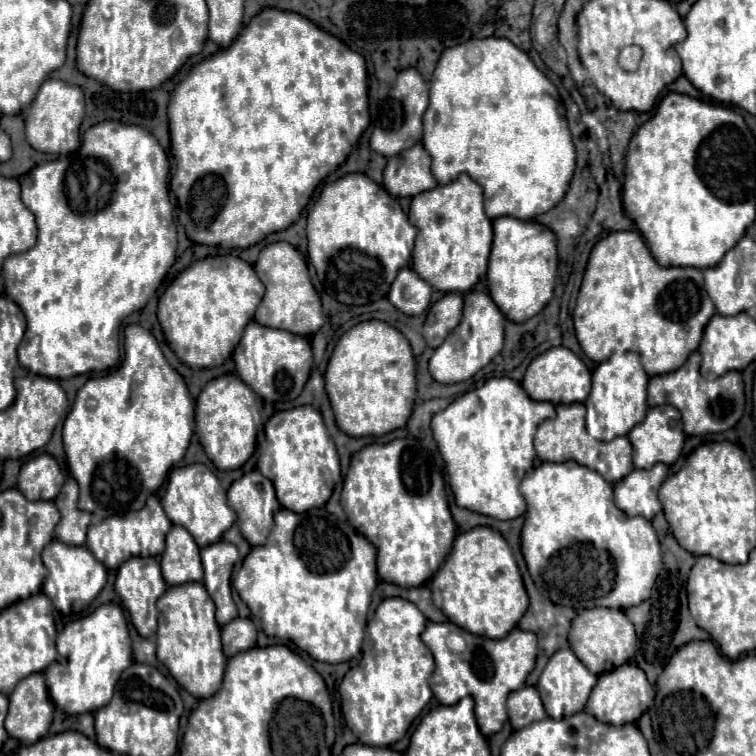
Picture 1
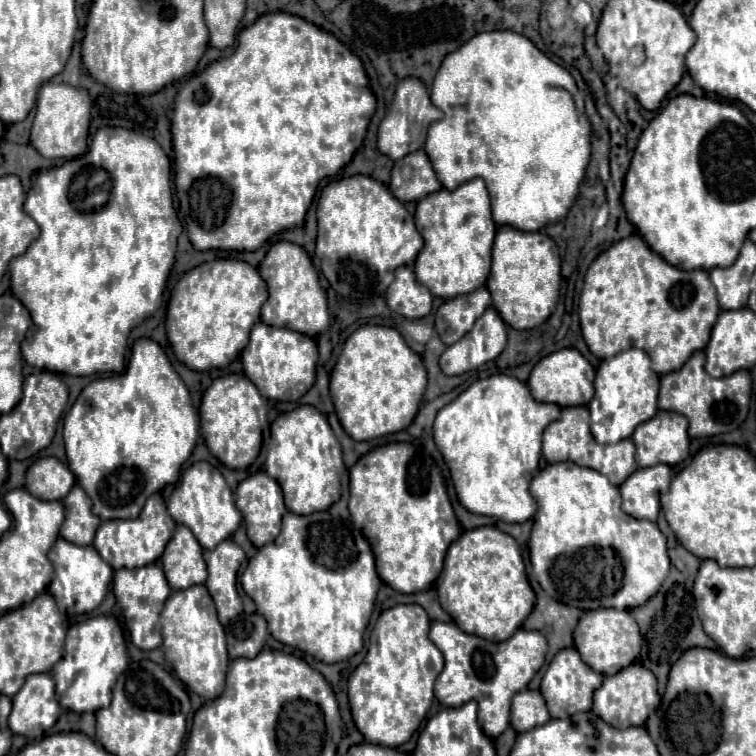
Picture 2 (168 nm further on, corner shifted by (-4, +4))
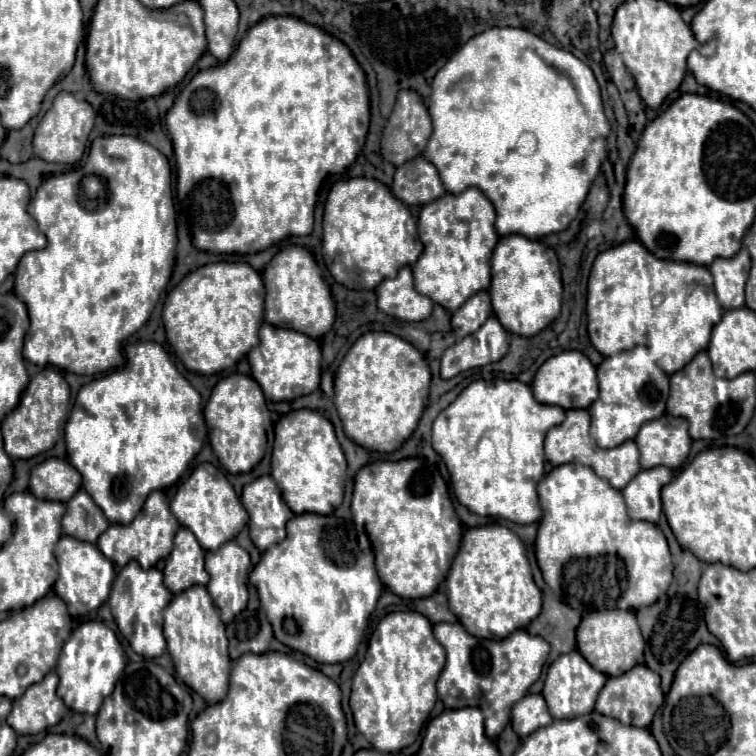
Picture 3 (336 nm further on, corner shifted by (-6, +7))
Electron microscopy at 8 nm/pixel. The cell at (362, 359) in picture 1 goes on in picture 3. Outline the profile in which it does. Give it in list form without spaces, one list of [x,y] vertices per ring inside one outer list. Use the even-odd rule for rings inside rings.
[[[387,331],[363,333],[335,373],[335,407],[345,435],[357,445],[381,453],[401,447],[419,423],[429,383],[429,365],[411,343]]]

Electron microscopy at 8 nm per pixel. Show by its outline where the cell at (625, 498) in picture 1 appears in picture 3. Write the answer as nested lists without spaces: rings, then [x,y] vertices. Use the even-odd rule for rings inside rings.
[[[653,467],[643,469],[629,481],[629,485],[621,491],[627,503],[627,513],[635,521],[651,521],[657,523],[661,515],[661,487],[673,479],[673,471],[669,467]]]

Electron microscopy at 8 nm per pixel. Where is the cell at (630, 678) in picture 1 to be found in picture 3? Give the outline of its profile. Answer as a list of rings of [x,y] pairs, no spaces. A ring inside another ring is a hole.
[[[635,665],[629,669],[629,673],[623,673],[621,677],[609,677],[605,687],[601,689],[597,697],[595,711],[621,721],[623,725],[635,725],[635,727],[649,727],[655,711],[663,705],[663,689],[661,689],[661,679],[657,673],[653,673],[645,665]]]

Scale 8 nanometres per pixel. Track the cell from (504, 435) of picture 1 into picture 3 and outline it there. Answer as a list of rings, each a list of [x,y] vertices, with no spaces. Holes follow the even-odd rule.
[[[493,379],[493,381],[473,381],[465,387],[459,397],[443,409],[433,421],[433,449],[445,461],[455,497],[461,505],[477,515],[501,517],[513,523],[535,523],[541,517],[541,507],[537,499],[537,483],[545,473],[543,439],[545,433],[565,419],[565,409],[557,405],[541,405],[535,401],[529,385],[521,381]]]

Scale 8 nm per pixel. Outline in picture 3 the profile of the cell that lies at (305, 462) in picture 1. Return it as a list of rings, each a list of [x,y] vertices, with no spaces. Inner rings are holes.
[[[299,409],[283,415],[275,425],[275,439],[271,455],[271,477],[277,481],[281,495],[293,513],[317,513],[329,515],[343,501],[343,471],[347,469],[347,461],[343,449],[335,437],[333,425],[327,417],[313,409]]]

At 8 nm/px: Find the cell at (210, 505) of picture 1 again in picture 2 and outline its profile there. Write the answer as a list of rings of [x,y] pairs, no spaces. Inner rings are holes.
[[[195,462],[183,472],[179,484],[175,486],[167,502],[167,510],[177,524],[191,528],[193,536],[207,550],[215,548],[221,540],[231,538],[241,524],[241,512],[235,506],[231,488],[227,486],[221,472],[213,468],[209,462]]]

